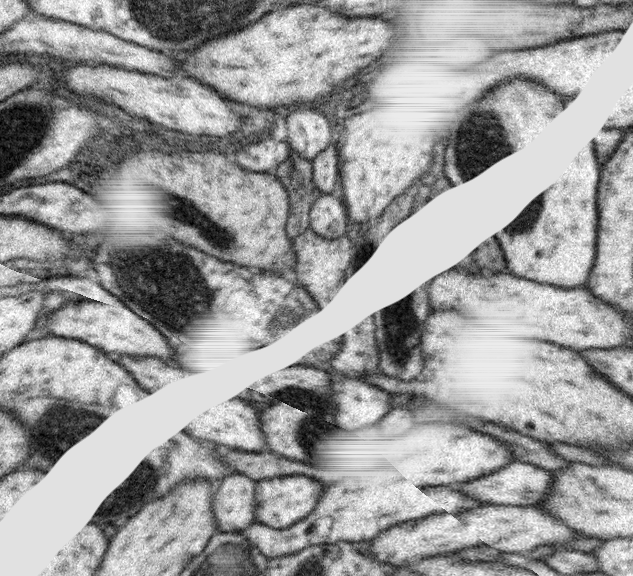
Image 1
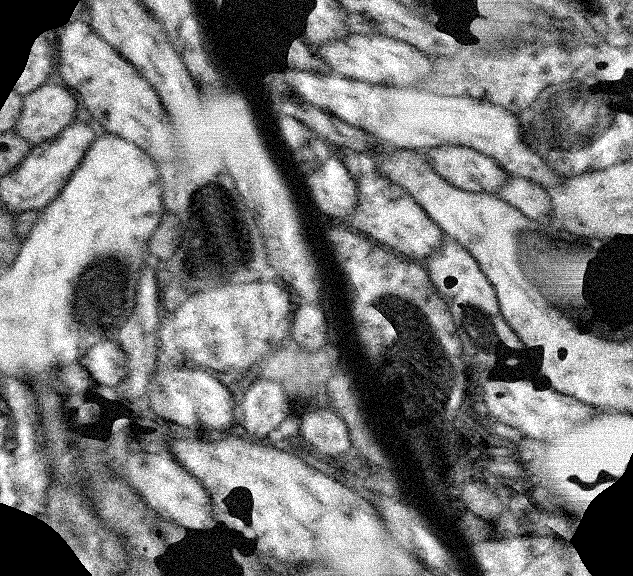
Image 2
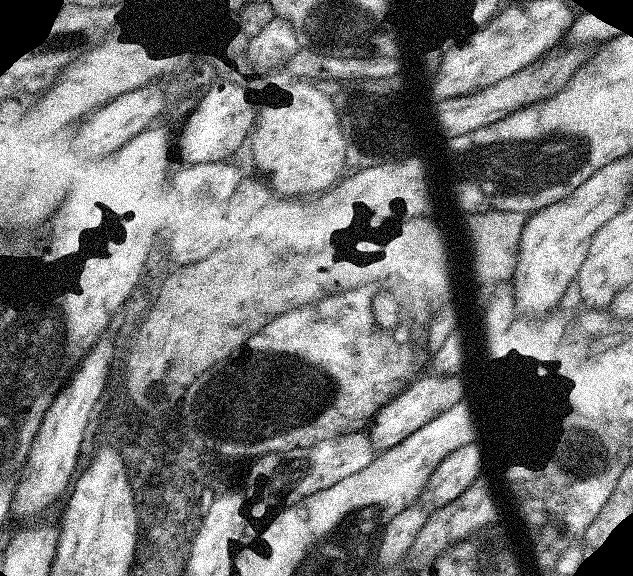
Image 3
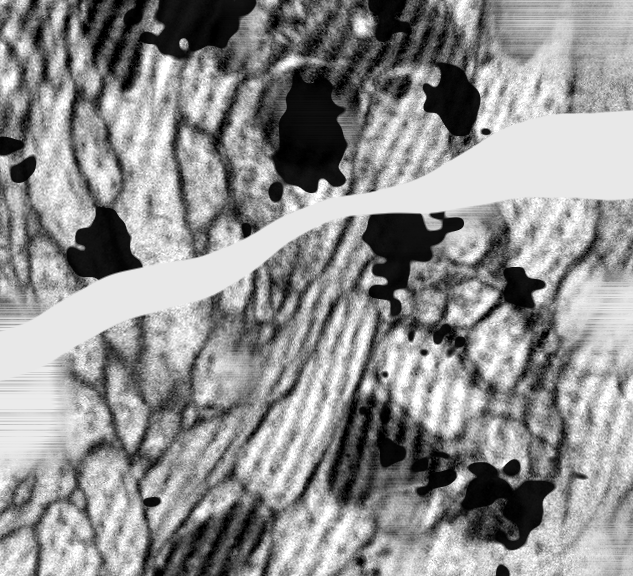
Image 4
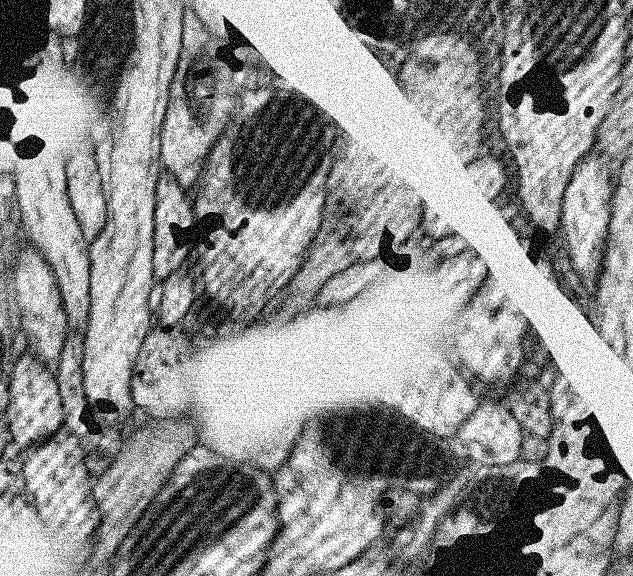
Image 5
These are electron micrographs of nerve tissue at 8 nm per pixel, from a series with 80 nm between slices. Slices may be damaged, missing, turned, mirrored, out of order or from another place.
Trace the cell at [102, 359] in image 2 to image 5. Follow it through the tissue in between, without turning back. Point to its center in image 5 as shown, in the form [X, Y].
[492, 439]

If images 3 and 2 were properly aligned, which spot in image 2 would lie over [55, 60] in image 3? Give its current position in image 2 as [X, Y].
[100, 560]

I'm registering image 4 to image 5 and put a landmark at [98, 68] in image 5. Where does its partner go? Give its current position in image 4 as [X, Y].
[108, 4]

